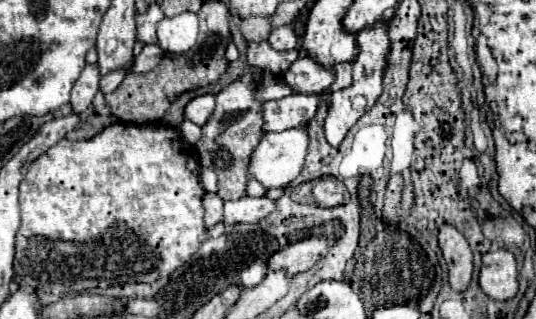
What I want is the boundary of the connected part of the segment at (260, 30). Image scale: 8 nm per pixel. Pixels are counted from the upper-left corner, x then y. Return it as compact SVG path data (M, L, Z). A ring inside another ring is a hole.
M246 17L242 19L242 35L246 41L264 41L272 31L268 17Z

